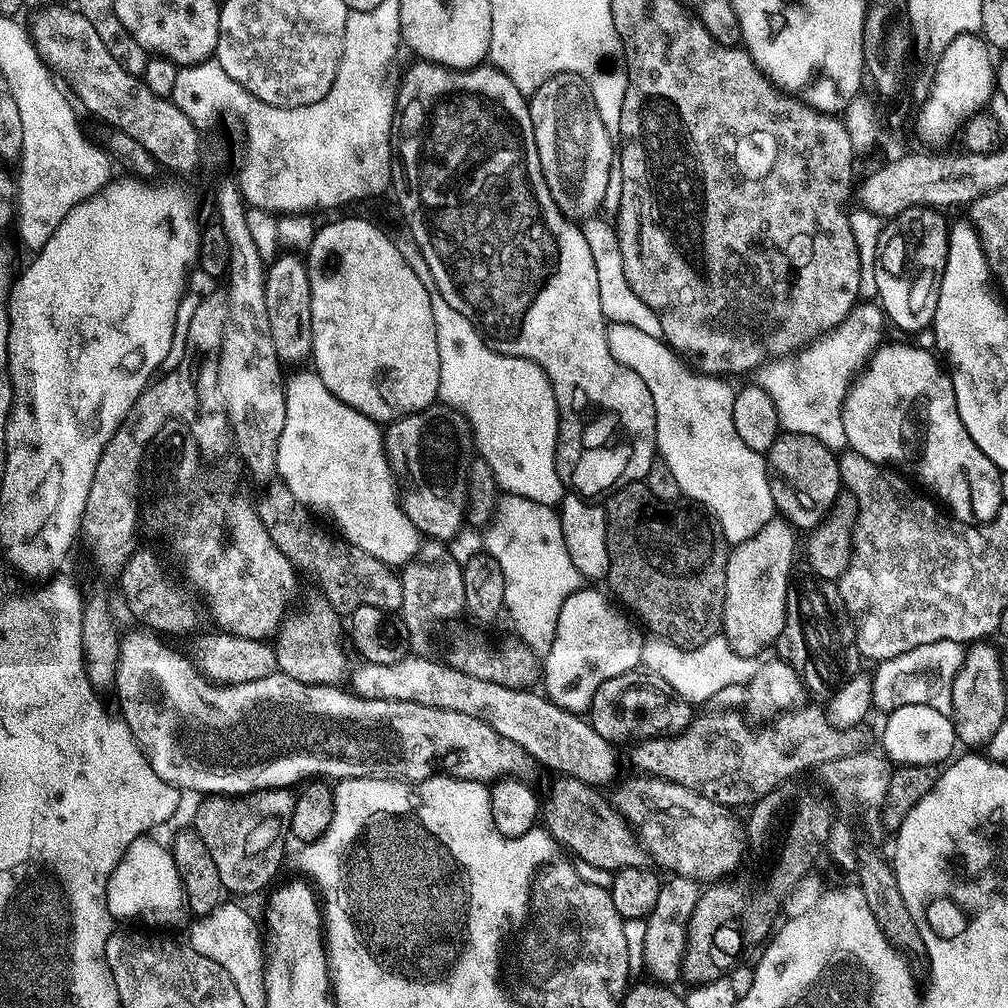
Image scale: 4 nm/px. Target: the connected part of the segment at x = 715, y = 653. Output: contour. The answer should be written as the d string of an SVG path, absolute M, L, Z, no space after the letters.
M721 634L694 649L676 647L659 638L647 639L643 646L641 665L653 676L658 676L673 686L683 700L699 706L718 695L724 688L747 685L757 673L760 664L755 657L740 655L734 651L733 646Z

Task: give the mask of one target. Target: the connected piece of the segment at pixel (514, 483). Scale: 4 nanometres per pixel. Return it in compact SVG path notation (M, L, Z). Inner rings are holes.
M435 290L430 291L430 310L434 314L434 326L436 327L436 337L438 338L438 358L440 359L439 399L451 408L458 409L468 420L468 425L472 428L474 448L478 453L479 459L484 460L490 466L490 470L494 470L494 478L499 482L501 489L507 495L530 498L530 502L542 502L543 504L553 506L559 505L560 501L566 495L566 481L560 469L556 467L556 439L558 438L558 430L560 429L560 415L558 414L558 406L554 398L552 383L548 380L548 376L537 364L530 362L526 358L522 358L521 356L507 356L501 352L495 352L485 341L484 337L481 336L476 325L470 322L470 318L458 314L458 310L454 310L454 306L450 306L446 302L446 298L442 298L442 294Z

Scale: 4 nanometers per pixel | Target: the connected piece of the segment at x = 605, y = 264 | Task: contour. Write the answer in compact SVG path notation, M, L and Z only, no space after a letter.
M590 218L583 223L582 227L586 243L590 245L590 254L594 257L594 271L598 273L598 302L602 302L605 321L622 326L634 326L654 338L663 337L660 315L650 310L650 306L646 306L646 302L642 302L638 294L634 294L630 282L626 282L622 250L615 227L604 218Z

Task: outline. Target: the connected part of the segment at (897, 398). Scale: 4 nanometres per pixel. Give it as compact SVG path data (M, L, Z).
M888 342L877 349L870 363L853 383L844 403L842 426L846 426L848 448L862 454L862 458L870 462L881 466L893 464L901 473L909 477L917 476L925 484L923 487L962 523L977 526L989 524L1000 513L1006 500L1000 485L1002 473L994 466L994 462L990 462L990 458L986 458L986 454L982 454L982 450L978 450L978 446L974 446L974 438L966 434L966 426L962 426L962 418L958 414L951 375L934 356L931 351L917 347L912 342Z

